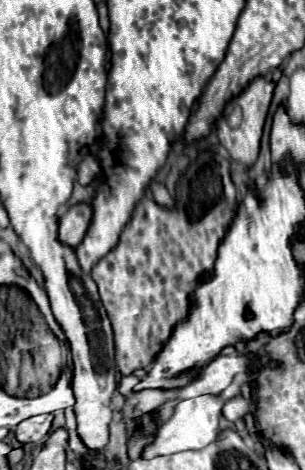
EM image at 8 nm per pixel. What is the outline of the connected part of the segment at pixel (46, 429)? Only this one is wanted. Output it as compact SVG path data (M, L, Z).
M36 415L36 417L24 419L16 427L16 439L22 445L24 443L36 443L36 441L44 439L46 433L50 433L50 429L52 429L52 419L54 419L54 415Z

